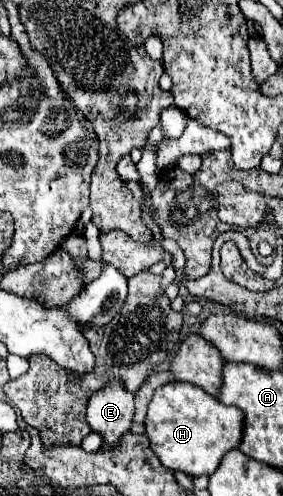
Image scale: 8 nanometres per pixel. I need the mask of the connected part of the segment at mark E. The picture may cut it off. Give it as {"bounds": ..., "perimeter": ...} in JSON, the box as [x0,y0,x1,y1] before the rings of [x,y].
{"bounds":[87,381,135,447],"perimeter":[[[109,381],[103,389],[91,393],[87,403],[87,421],[93,431],[105,437],[103,447],[115,447],[133,421],[135,395],[123,389],[123,381]]]}

